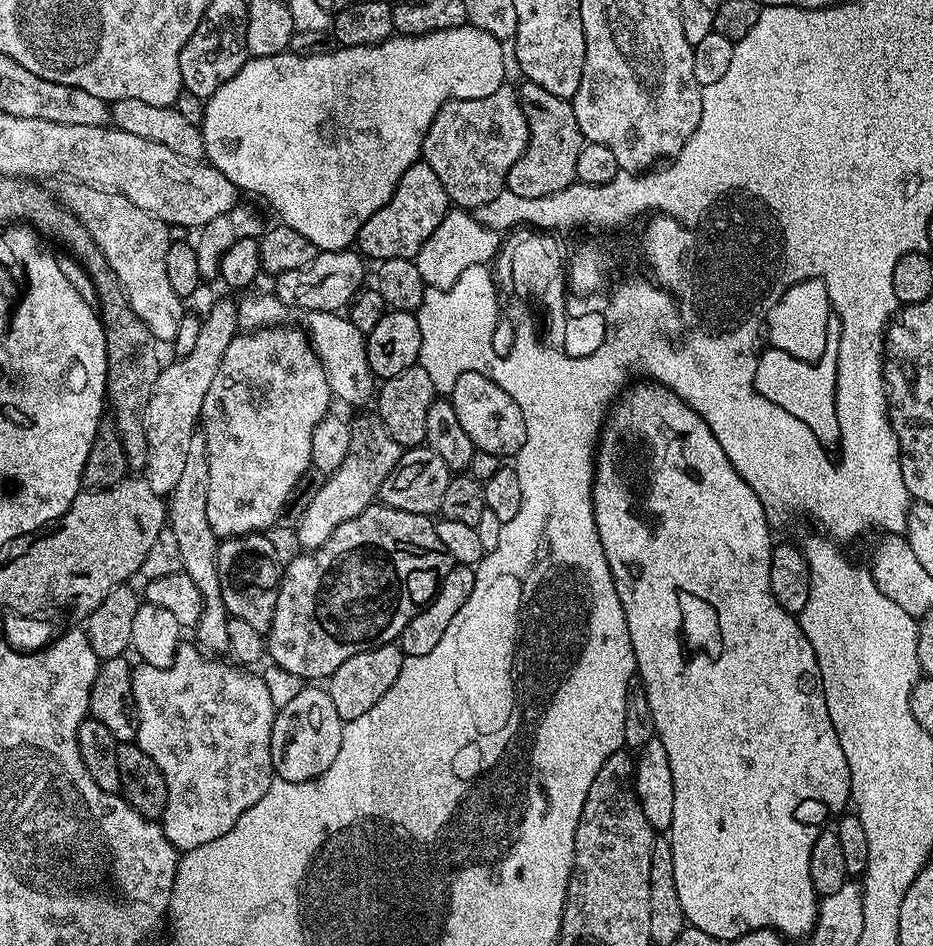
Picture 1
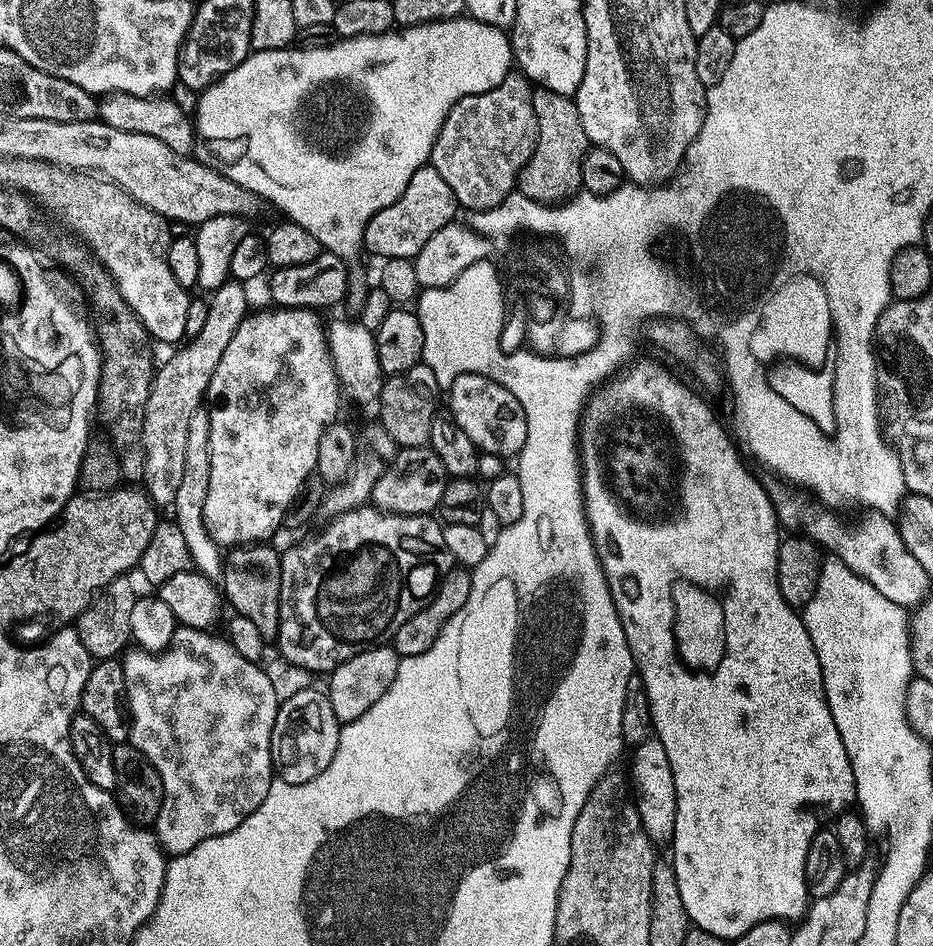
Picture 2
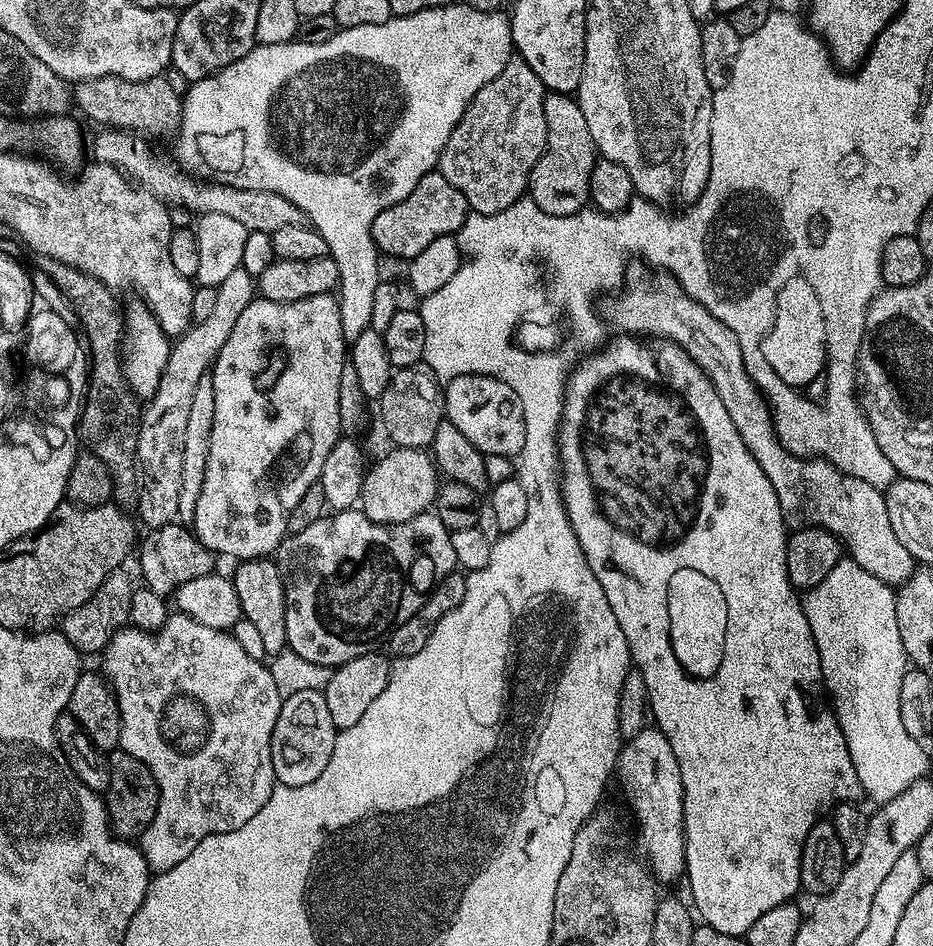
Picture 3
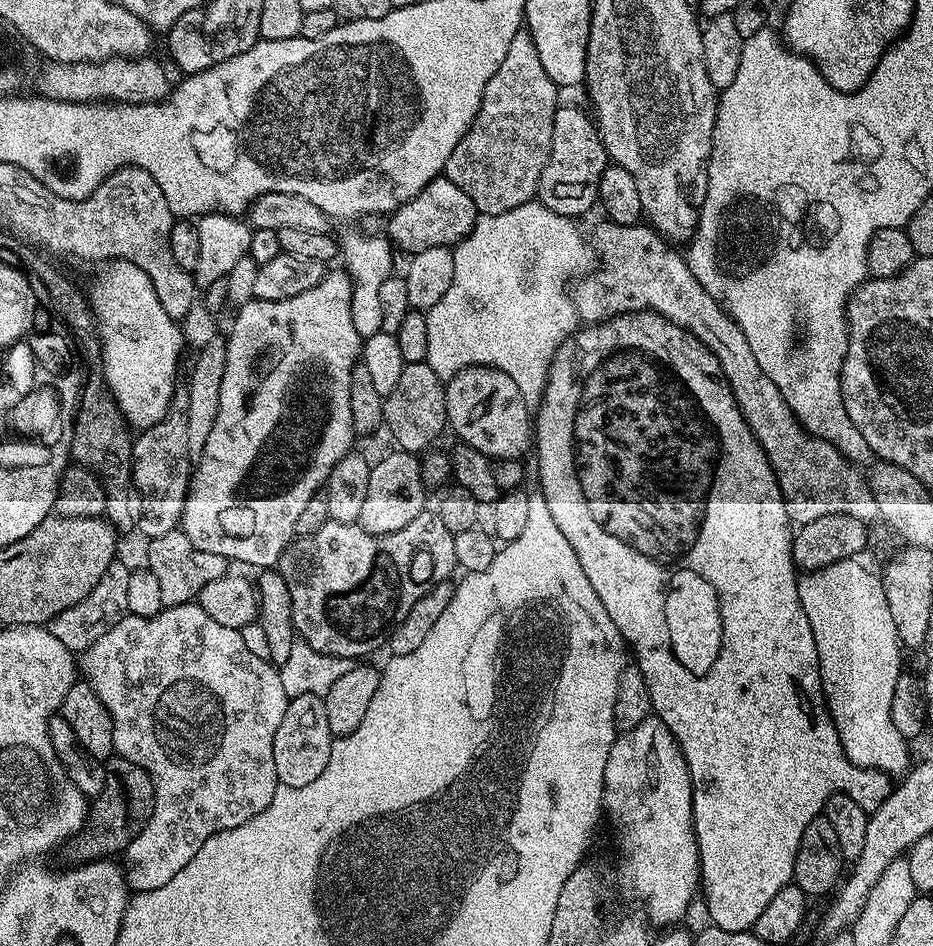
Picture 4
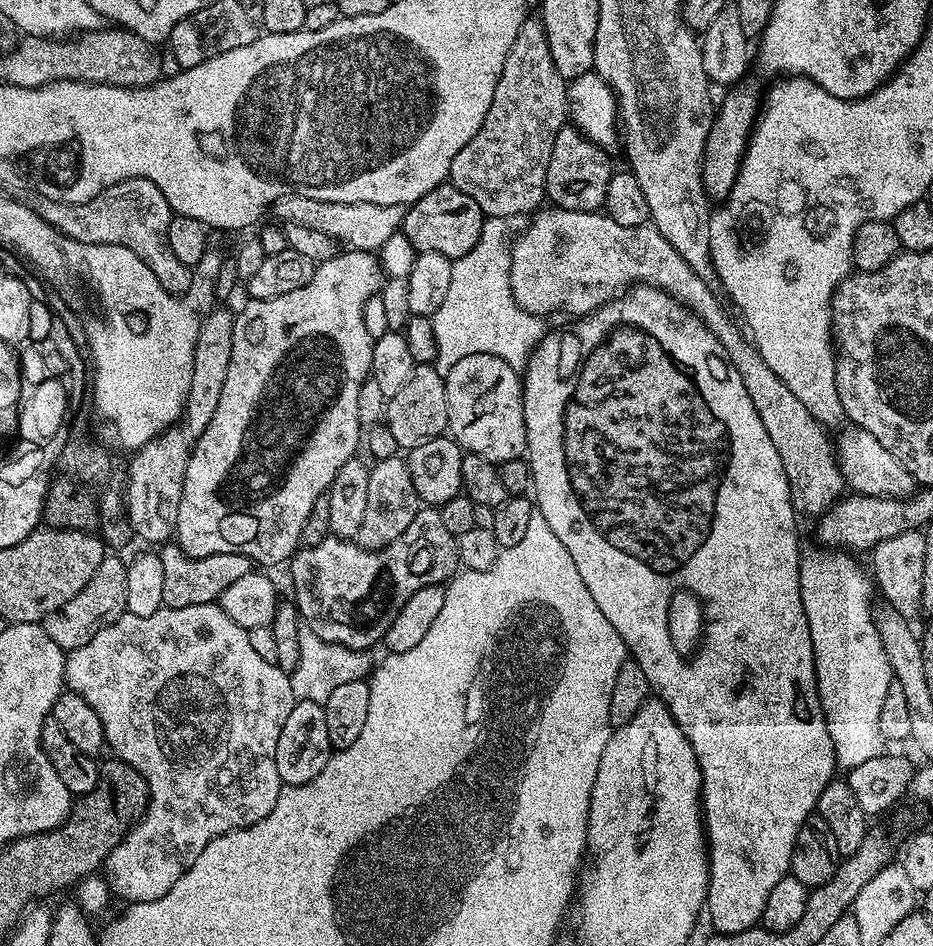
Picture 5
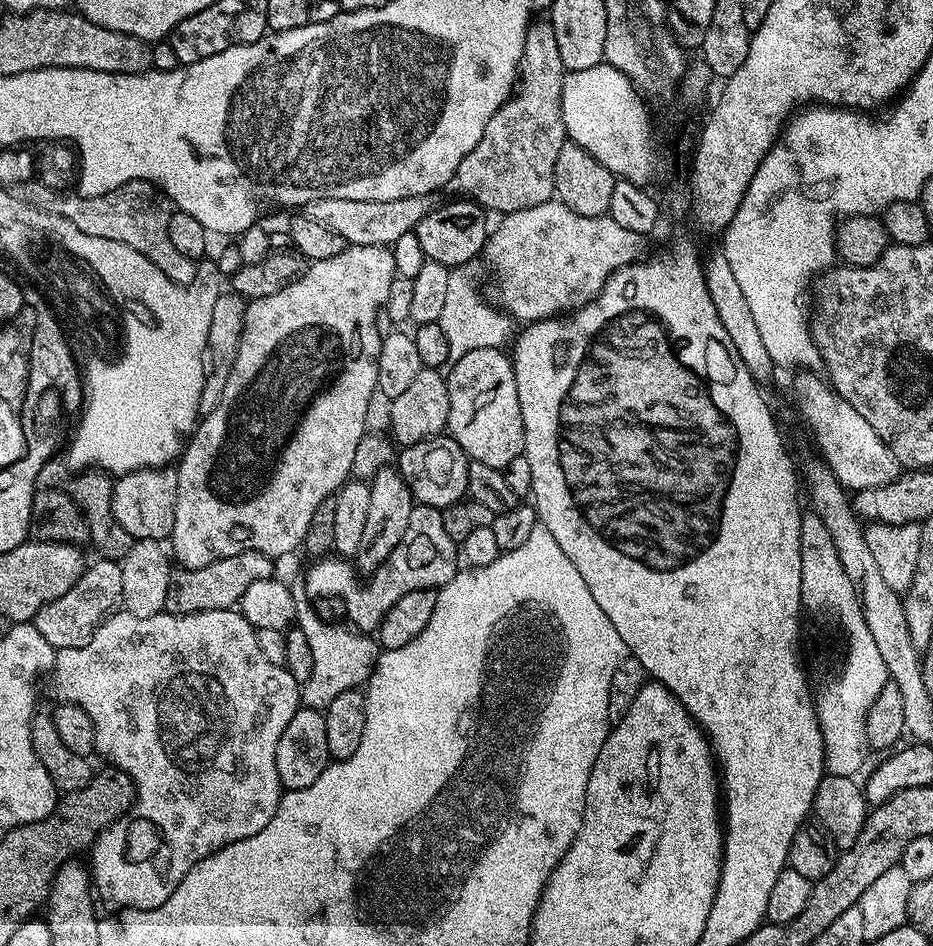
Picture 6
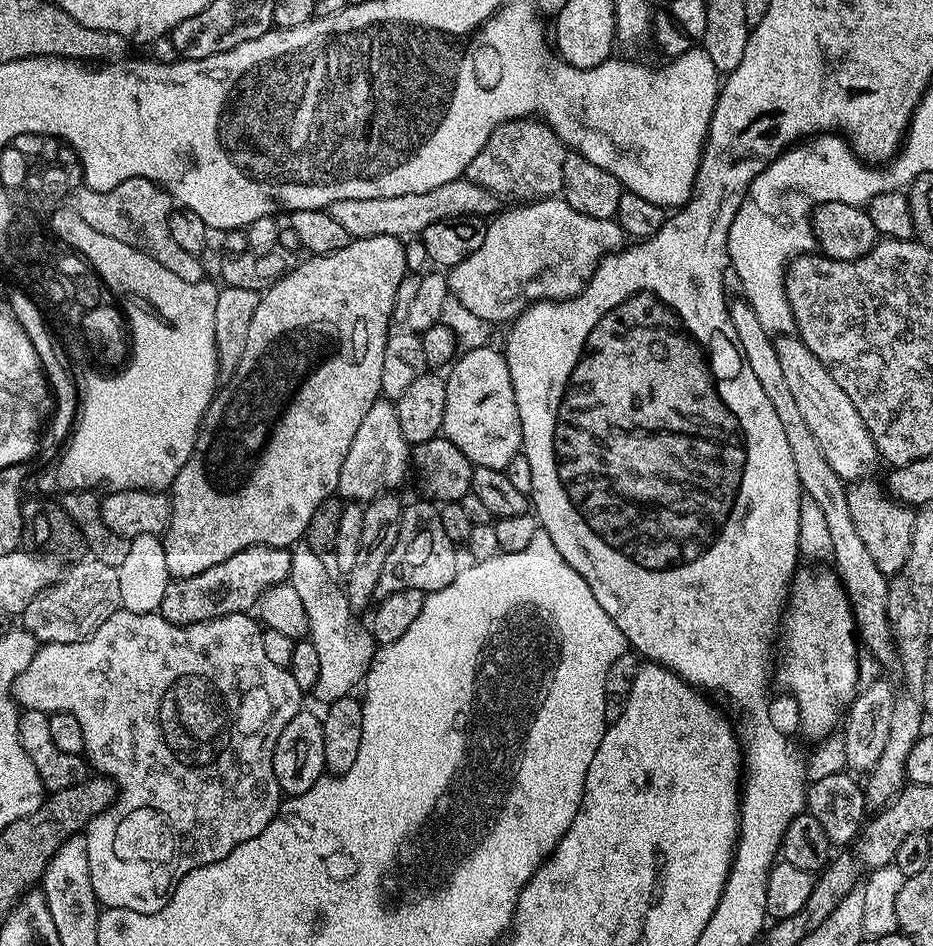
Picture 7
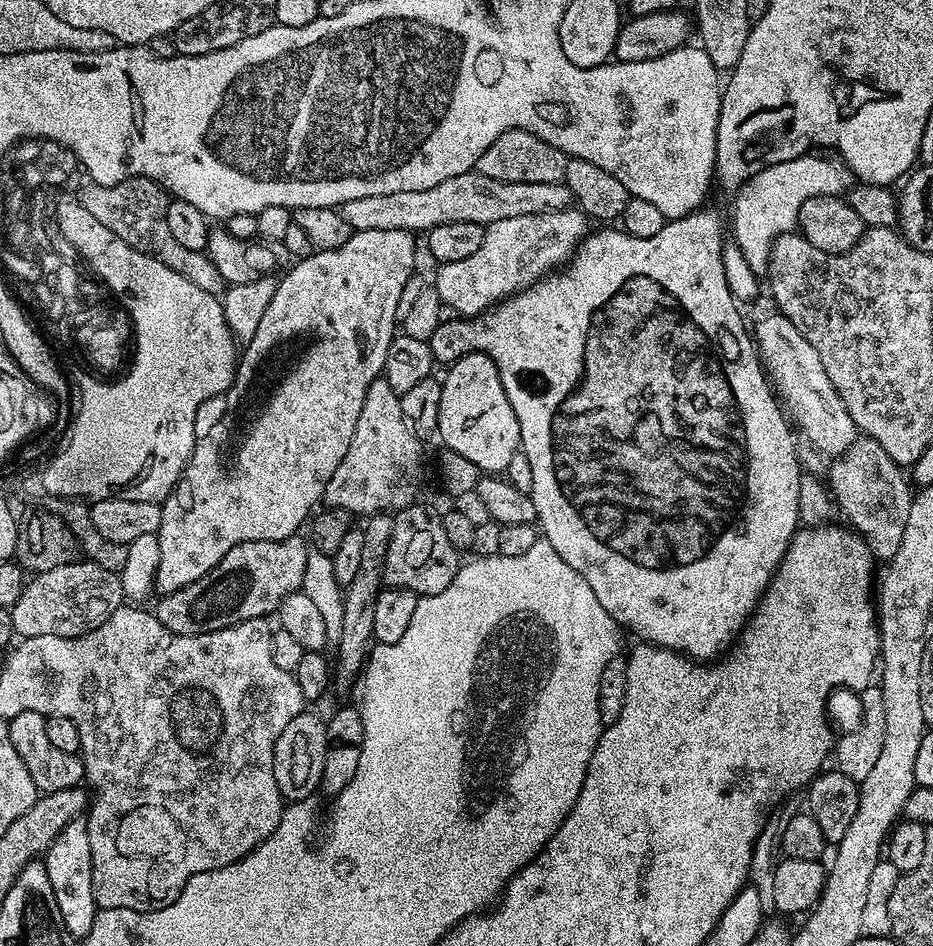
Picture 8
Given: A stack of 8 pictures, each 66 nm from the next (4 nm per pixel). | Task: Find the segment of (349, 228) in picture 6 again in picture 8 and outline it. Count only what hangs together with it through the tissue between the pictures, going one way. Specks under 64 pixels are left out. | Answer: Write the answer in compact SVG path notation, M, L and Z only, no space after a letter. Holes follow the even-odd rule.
M478 171L466 174L454 174L430 190L402 190L398 194L370 194L367 198L354 198L339 205L338 211L350 222L353 232L362 230L406 230L413 234L426 234L434 226L446 222L474 222L485 226L502 222L502 218L522 218L522 214L542 214L543 212L560 212L573 207L572 192L563 182L498 182L498 178L486 178Z

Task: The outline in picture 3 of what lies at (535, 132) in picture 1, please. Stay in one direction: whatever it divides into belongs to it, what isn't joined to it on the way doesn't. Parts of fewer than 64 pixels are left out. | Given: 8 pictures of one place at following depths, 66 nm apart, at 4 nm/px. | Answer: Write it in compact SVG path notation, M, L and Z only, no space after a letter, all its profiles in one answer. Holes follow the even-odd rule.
M548 92L544 97L546 110L546 150L542 158L530 170L527 195L534 202L552 215L573 215L589 203L588 191L590 190L590 174L594 170L598 159L596 143L590 138L590 126L586 126L586 117L582 114L582 106L571 95L563 92Z

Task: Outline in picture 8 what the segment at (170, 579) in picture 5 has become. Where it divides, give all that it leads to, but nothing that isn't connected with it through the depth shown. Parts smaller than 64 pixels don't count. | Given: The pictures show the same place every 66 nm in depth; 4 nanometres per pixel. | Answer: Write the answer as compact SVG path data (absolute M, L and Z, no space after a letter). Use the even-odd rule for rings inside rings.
M294 535L285 540L259 540L258 542L242 542L234 546L234 550L230 550L230 554L226 554L226 558L222 558L222 562L214 566L214 570L202 574L198 582L190 582L190 586L182 590L174 590L160 596L160 601L157 602L156 608L154 607L158 622L162 622L162 626L166 626L166 630L174 634L193 636L229 628L238 622L271 617L271 612L273 615L291 592L299 592L305 587L304 575L308 572L310 548L300 539L299 535Z

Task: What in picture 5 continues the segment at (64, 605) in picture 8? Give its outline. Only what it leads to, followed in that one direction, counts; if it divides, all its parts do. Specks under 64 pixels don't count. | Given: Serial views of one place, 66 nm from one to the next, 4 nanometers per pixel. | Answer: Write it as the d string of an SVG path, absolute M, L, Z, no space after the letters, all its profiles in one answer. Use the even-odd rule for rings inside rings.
M105 555L102 566L98 566L98 570L94 570L94 578L90 578L90 582L86 582L86 586L82 586L82 590L78 590L78 594L74 594L74 598L70 598L70 602L66 602L66 606L54 610L54 614L50 614L42 622L46 634L50 634L51 640L58 642L60 648L71 650L78 646L86 646L90 642L90 638L94 638L94 634L98 634L98 630L110 626L127 612L128 564L124 560L120 561L116 556L119 555Z

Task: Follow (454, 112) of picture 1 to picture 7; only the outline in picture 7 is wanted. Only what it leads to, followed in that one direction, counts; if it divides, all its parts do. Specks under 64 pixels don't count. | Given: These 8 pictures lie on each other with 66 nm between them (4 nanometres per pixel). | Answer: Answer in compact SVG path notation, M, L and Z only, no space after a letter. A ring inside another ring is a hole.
M525 118L523 120L507 120L499 124L486 138L486 146L478 150L474 162L470 162L466 179L490 190L497 198L513 196L516 202L531 202L541 198L552 198L564 191L562 166L566 155L566 146L554 134L554 130L540 118Z

